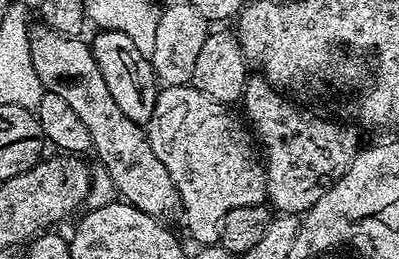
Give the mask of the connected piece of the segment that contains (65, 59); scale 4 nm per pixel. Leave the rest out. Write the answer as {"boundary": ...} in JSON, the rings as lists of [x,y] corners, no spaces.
{"boundary":[[[40,22],[34,24],[33,29],[28,29],[27,37],[31,66],[35,68],[41,87],[51,94],[59,94],[59,98],[75,110],[75,118],[87,126],[93,143],[92,155],[97,155],[99,164],[109,172],[116,195],[156,220],[169,222],[172,216],[180,217],[181,195],[171,182],[171,174],[167,174],[167,166],[155,158],[146,129],[131,122],[123,110],[119,110],[115,98],[111,98],[103,74],[99,74],[92,47],[86,41],[84,44],[84,39],[64,36]]]}

